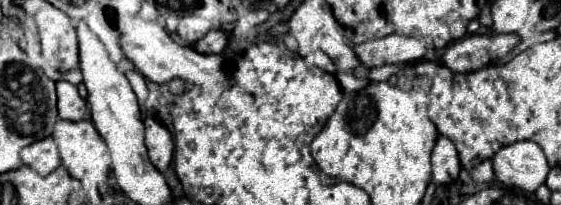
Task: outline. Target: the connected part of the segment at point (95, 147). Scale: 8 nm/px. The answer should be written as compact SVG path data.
M58 121L52 137L54 137L54 141L60 149L62 165L72 177L88 179L90 185L96 185L96 187L100 187L102 183L114 183L114 175L110 171L108 147L106 147L106 143L102 141L102 137L98 135L96 127L90 121L78 121L78 123Z

